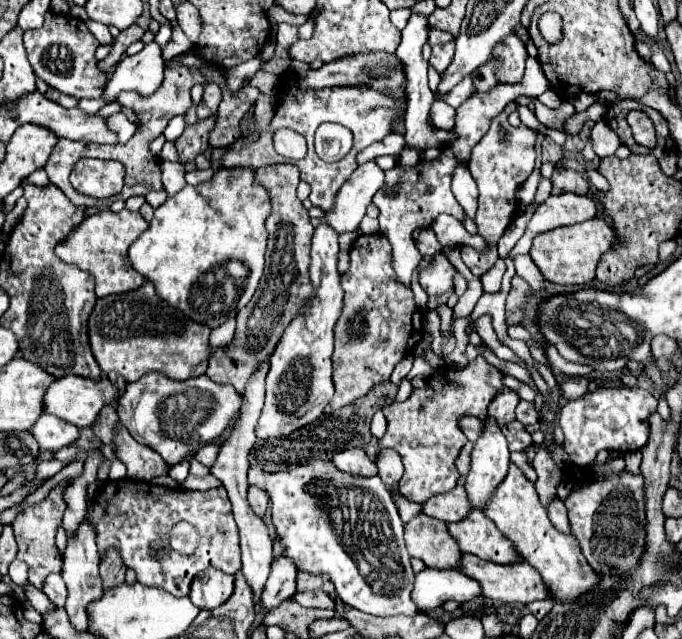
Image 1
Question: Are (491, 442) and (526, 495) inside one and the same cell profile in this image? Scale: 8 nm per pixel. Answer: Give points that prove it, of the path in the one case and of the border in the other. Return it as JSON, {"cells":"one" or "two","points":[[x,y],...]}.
{"cells":"two","points":[[482,510],[487,500],[490,500],[490,497],[494,494],[496,487],[506,478],[508,467],[511,464]]}

